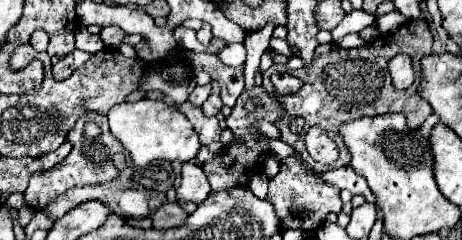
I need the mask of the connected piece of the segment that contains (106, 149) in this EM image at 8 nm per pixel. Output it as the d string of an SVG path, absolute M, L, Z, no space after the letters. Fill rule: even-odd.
M91 113L89 119L95 121L101 127L101 135L97 135L97 137L85 137L85 133L83 133L83 127L85 125L75 125L69 131L69 135L67 135L67 141L73 145L71 153L57 167L49 169L49 171L39 171L39 173L31 175L29 187L25 189L25 201L27 201L29 207L33 207L33 209L39 211L39 209L43 209L47 205L47 201L55 199L57 195L61 195L63 191L67 191L71 187L109 183L111 179L117 179L119 177L119 169L113 165L113 155L117 151L121 151L121 143L109 133L107 119L103 115Z

